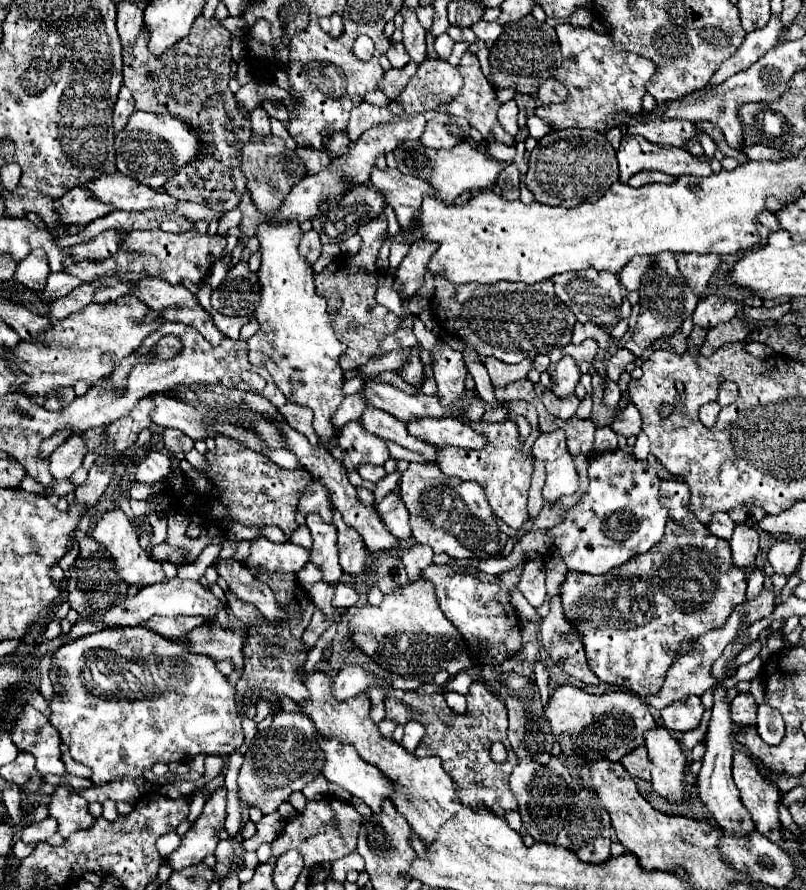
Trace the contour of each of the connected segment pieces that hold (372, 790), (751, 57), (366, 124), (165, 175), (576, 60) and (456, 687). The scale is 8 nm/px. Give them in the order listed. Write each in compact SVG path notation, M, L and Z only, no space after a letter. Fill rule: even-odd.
M316 733L316 741L318 745L322 747L324 751L324 769L322 769L322 775L330 781L330 783L336 783L338 787L350 791L354 797L362 799L374 813L380 811L380 805L382 805L382 799L390 795L392 789L396 789L394 785L388 785L388 779L384 779L384 775L370 763L362 761L360 755L356 753L356 749L352 749L352 745L342 745L338 743L334 737L324 737L320 733Z
M772 13L768 25L748 33L744 39L744 45L728 61L722 63L722 67L718 69L718 73L712 77L712 81L708 85L716 85L720 81L726 81L728 77L736 75L738 71L744 71L752 63L756 63L768 49L772 49L778 43L778 35L782 33L782 27L784 25L780 21L780 15Z
M360 103L350 111L350 121L346 127L346 133L350 141L358 141L360 135L376 125L384 125L384 121L390 121L394 115L388 107L378 107L370 103Z
M134 111L126 127L116 135L116 167L120 173L152 187L162 189L166 181L184 165L196 161L204 153L202 139L196 129L170 113Z
M566 23L556 25L556 33L562 51L562 65L556 69L554 79L568 87L568 101L536 109L538 117L552 121L554 125L558 125L558 129L578 127L606 133L608 125L604 125L604 121L612 113L618 113L620 109L628 109L628 113L640 113L646 81L656 73L652 61L646 61L644 57L632 53L616 53L612 39L608 35L596 33L594 29L574 27Z
M462 671L462 673L458 673L456 677L452 677L452 679L442 687L442 693L446 693L446 691L458 691L458 693L466 695L470 685L472 685L472 677L470 677L466 671Z

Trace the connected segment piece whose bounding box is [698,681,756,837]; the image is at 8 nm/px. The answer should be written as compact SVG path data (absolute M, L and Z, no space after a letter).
M718 681L718 689L714 693L712 719L708 725L706 755L702 759L702 769L698 773L698 795L706 805L710 817L722 831L738 837L748 837L756 831L756 825L752 821L752 815L744 809L738 789L732 781L732 747L734 747L734 723L730 719L730 707L726 705L726 687L722 687L722 681Z

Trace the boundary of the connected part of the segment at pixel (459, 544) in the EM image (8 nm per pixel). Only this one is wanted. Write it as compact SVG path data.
M410 463L408 471L404 471L400 477L400 497L410 513L412 537L418 543L428 543L434 553L446 553L452 559L486 559L498 553L498 527L480 485L456 481L454 477L444 475L436 463Z

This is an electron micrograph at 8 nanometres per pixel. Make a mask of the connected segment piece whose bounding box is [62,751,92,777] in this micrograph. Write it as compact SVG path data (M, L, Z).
M68 751L62 755L62 761L64 761L64 765L66 765L66 771L72 773L72 775L82 775L82 777L90 777L90 775L92 775L92 771L90 771L88 767L80 765L78 761L74 761Z

